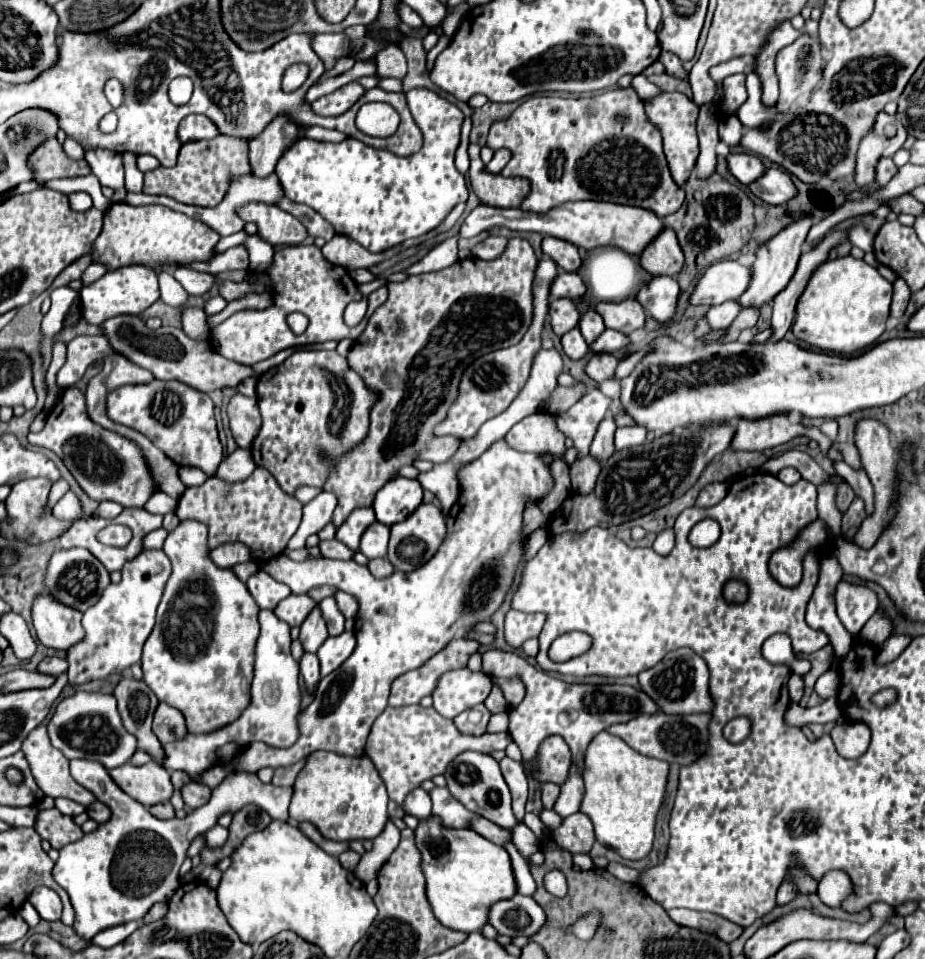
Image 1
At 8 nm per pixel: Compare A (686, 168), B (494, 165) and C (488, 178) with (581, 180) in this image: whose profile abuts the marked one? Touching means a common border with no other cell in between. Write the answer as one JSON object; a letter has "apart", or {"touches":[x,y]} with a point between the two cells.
{"A":{"touches":[662,145]},"B":{"touches":[509,160]},"C":{"touches":[520,176]}}

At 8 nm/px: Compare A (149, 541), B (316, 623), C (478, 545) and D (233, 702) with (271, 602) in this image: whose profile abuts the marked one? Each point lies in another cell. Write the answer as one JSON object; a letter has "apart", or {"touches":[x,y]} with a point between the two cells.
{"A":"apart","B":"apart","C":{"touches":[276,579]},"D":{"touches":[251,596]}}

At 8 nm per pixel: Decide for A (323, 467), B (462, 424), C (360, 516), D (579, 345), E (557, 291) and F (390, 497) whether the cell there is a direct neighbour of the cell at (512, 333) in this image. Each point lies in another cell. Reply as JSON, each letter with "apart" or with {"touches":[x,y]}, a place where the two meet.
{"A":{"touches":[369,416]},"B":{"touches":[484,355]},"C":{"touches":[352,511]},"D":"apart","E":"apart","F":{"touches":[381,487]}}

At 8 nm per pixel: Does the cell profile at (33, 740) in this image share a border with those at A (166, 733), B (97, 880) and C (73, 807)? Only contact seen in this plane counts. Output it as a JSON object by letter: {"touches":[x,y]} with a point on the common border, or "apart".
{"A":"apart","B":{"touches":[80,783]},"C":{"touches":[71,799]}}

